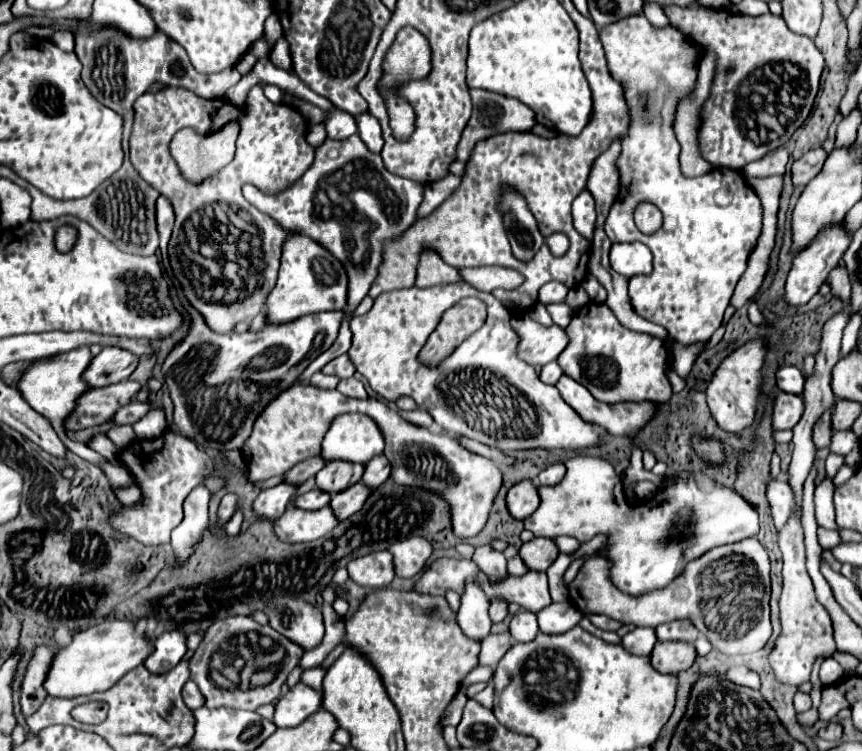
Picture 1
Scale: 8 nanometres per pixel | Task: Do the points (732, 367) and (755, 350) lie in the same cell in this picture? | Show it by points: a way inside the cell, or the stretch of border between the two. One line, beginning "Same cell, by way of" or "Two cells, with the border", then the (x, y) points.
Same cell, by way of (744, 362)

